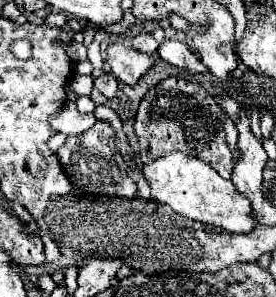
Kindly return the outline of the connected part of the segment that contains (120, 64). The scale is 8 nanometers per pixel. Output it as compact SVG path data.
M119 42L109 44L105 56L111 74L123 84L135 84L153 64L153 58L149 54L137 52L135 48L127 48Z

